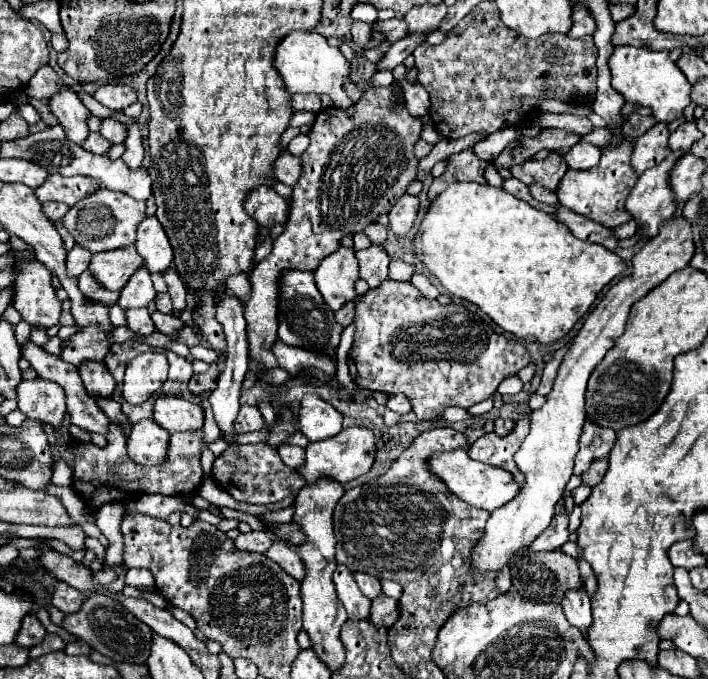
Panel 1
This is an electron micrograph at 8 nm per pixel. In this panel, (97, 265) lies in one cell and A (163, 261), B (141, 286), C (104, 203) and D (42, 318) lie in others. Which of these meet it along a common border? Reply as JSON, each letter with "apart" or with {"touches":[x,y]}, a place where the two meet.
{"A":{"touches":[139,254]},"B":{"touches":[129,277]},"C":{"touches":[113,249]},"D":"apart"}

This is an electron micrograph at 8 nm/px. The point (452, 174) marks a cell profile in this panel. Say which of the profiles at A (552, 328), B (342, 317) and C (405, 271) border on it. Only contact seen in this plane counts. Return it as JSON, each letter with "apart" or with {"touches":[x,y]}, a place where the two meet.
{"A":{"touches":[469,181]},"B":"apart","C":"apart"}

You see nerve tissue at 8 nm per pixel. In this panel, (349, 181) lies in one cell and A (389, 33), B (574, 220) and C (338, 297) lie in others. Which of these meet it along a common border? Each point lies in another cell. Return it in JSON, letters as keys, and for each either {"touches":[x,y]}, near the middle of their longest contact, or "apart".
{"A":"apart","B":"apart","C":{"touches":[325,257]}}

